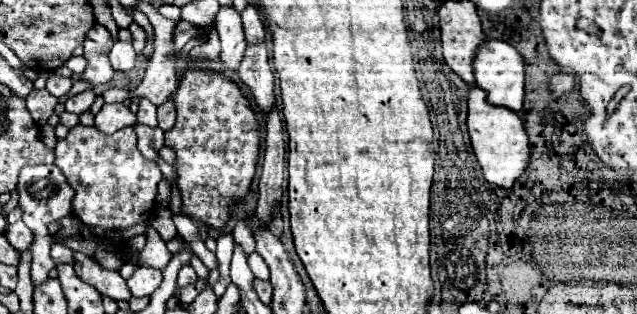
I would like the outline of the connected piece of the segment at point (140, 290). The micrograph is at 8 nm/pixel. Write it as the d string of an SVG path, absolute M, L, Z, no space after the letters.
M138 267L126 283L132 297L148 297L154 293L154 289L158 289L158 283L162 283L162 273L160 269Z

